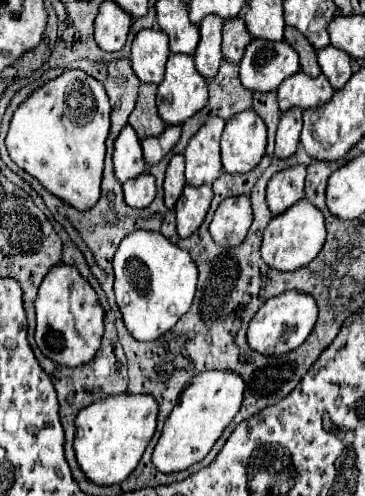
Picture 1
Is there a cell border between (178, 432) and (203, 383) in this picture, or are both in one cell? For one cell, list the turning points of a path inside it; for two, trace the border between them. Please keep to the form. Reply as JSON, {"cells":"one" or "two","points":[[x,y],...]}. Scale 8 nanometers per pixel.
{"cells":"one","points":[[194,408]]}

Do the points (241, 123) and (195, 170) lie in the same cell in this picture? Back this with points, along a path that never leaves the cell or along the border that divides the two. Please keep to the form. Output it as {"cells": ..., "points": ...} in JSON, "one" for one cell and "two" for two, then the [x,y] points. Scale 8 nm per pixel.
{"cells":"two","points":[[223,170],[221,161],[220,140],[225,128],[225,121]]}

